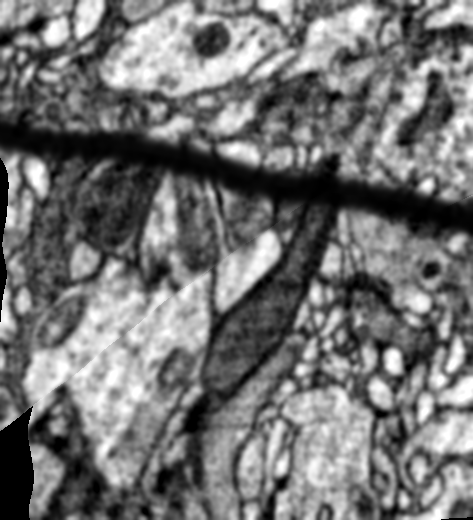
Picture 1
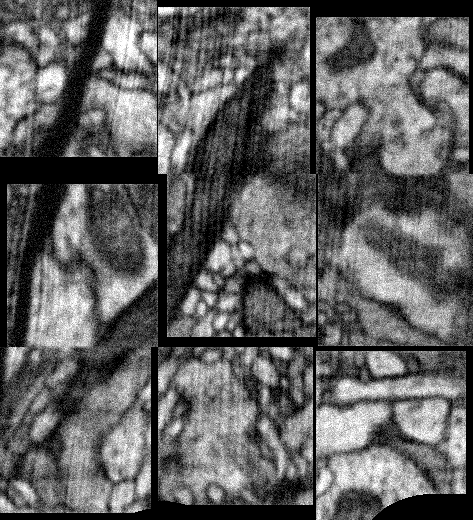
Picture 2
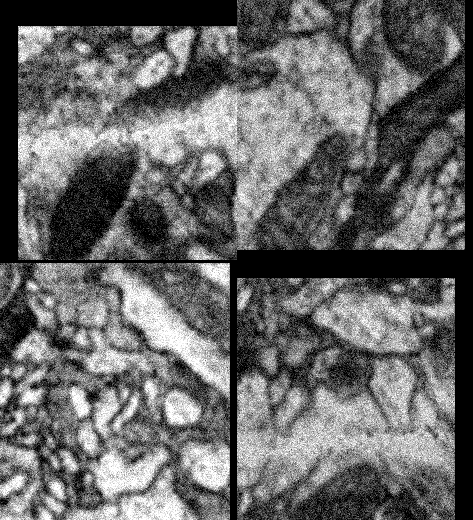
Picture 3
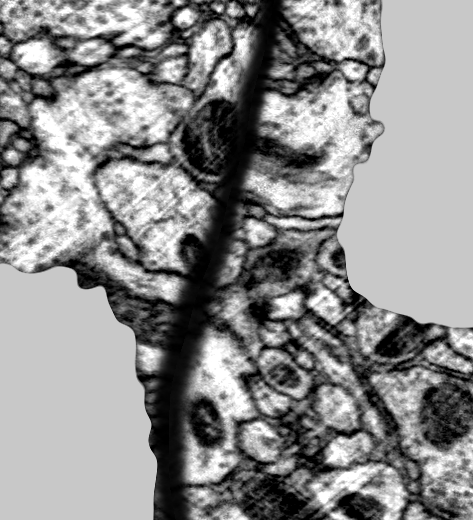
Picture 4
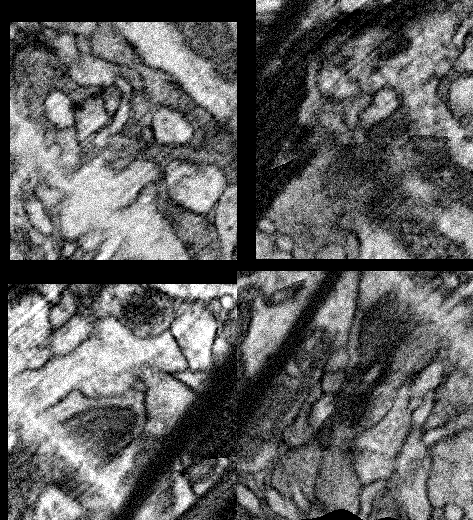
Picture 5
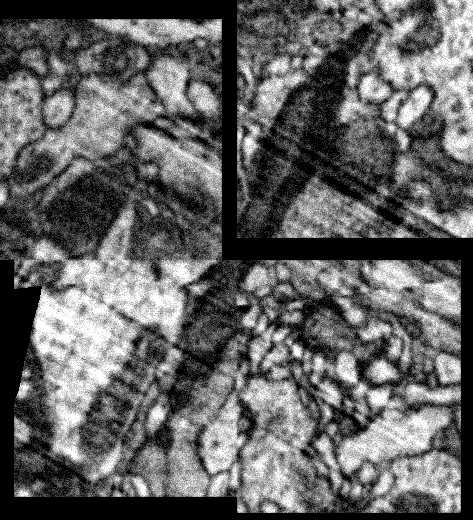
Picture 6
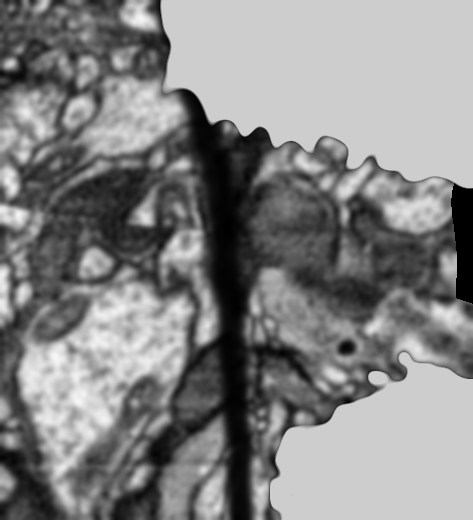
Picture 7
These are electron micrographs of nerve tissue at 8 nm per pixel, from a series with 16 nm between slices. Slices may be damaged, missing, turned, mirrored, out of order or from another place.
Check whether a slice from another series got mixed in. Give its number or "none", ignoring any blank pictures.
4

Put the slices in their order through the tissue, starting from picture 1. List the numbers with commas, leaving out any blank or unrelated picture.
1, 7, 2, 6, 5, 3

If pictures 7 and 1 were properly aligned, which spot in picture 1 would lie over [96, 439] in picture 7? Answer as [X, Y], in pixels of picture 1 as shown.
[134, 416]

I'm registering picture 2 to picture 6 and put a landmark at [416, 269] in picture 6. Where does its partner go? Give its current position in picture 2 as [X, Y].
[381, 252]

